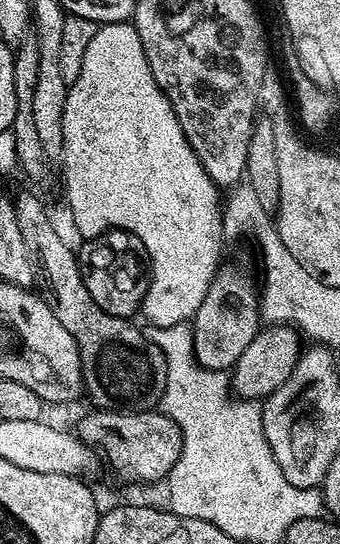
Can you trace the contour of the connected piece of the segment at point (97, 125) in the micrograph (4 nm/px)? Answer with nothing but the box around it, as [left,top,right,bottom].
[61,22,225,328]

